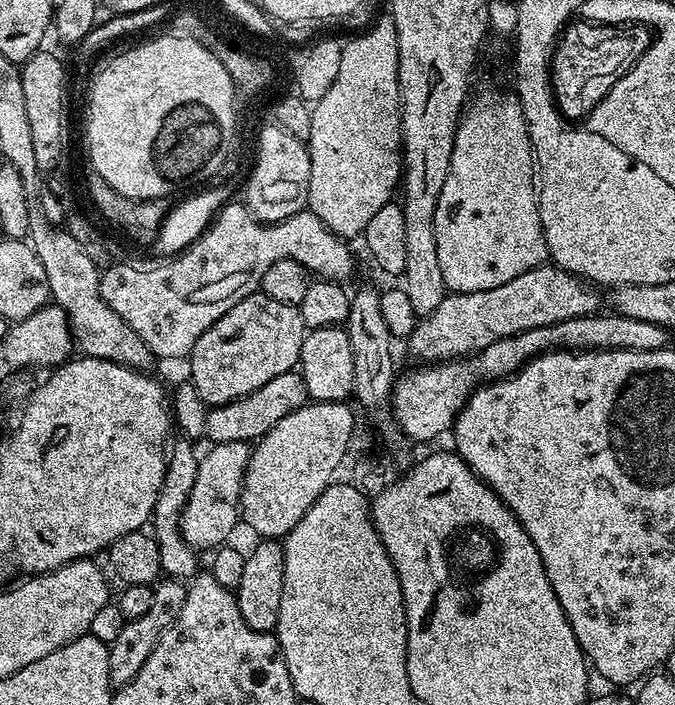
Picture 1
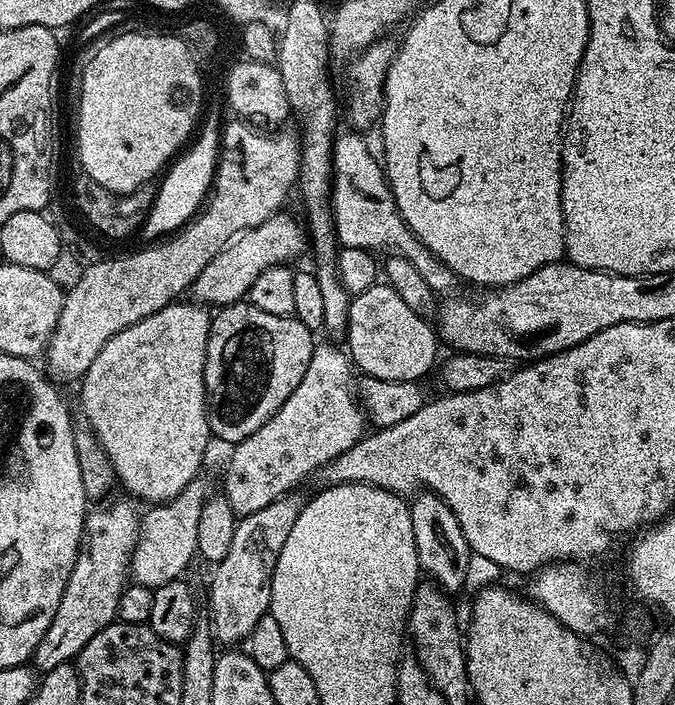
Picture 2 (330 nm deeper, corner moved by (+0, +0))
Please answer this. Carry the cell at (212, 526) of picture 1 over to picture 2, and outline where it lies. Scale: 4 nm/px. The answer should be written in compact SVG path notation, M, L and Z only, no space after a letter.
M317 343L298 390L254 434L231 449L222 496L237 517L254 514L254 510L262 510L278 497L287 496L296 484L363 438L366 413L358 399L357 377L352 377L352 372L354 365L343 347Z

